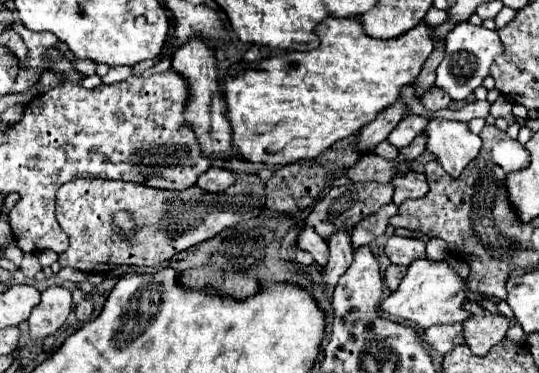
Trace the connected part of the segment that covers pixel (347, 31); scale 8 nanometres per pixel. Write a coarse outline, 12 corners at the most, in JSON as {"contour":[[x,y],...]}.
{"contour":[[327,17],[321,45],[225,75],[245,161],[317,159],[433,51]]}

